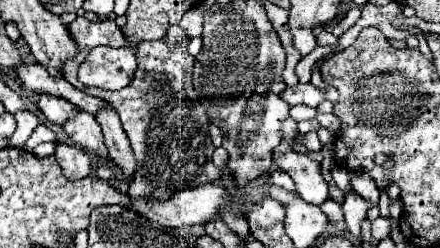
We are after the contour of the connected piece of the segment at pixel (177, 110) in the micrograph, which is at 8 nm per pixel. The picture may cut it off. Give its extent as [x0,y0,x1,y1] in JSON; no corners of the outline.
[62,17,222,201]

